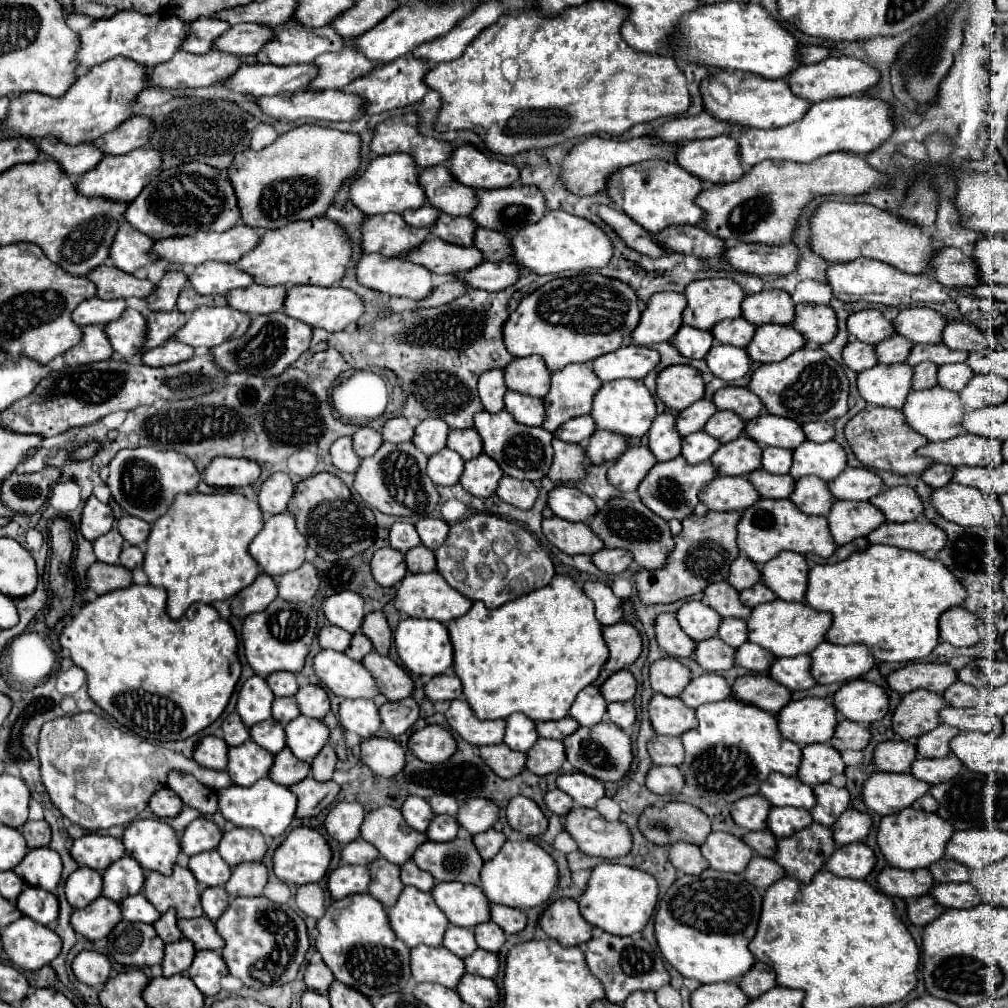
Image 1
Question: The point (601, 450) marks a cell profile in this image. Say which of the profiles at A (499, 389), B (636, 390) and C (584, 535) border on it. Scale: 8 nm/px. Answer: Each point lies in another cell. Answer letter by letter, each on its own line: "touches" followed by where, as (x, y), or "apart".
A: apart
B: touches (612, 432)
C: apart

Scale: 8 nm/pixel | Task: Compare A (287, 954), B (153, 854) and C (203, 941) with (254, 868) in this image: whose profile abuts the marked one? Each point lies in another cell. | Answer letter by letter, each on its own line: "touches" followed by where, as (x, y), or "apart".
A: touches (245, 896)
B: apart
C: apart

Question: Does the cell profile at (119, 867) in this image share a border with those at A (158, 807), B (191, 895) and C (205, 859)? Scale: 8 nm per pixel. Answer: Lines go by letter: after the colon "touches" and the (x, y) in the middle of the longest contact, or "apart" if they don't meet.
A: apart
B: touches (144, 882)
C: apart

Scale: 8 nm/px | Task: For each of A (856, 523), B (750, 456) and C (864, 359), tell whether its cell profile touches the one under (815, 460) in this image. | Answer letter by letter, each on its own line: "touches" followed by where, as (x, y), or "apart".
A: apart
B: apart
C: apart

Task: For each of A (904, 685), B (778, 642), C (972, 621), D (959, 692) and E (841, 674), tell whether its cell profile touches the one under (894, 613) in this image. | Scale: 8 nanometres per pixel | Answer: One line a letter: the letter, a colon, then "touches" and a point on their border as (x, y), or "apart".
A: touches (914, 661)
B: touches (821, 611)
C: touches (940, 616)
D: apart
E: touches (854, 643)

